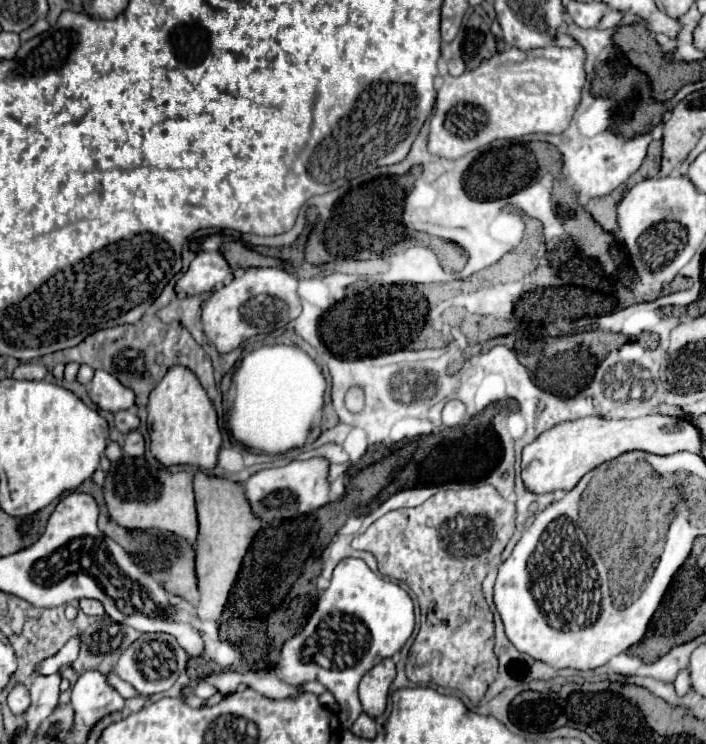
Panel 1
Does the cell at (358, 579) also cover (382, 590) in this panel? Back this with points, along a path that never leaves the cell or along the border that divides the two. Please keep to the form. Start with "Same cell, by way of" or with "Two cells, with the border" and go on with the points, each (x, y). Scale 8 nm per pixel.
Same cell, by way of (370, 587)

